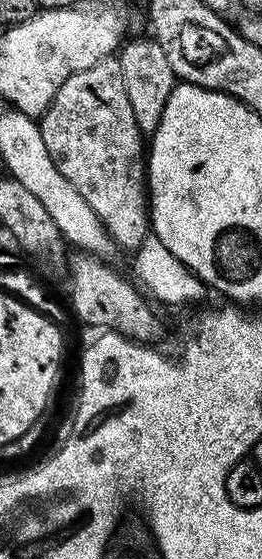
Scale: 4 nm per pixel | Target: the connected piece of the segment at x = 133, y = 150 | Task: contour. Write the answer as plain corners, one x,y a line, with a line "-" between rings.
108,57
97,61
97,65
91,66
90,69
81,69
81,73
73,73
73,77
69,77
69,81
65,81
65,85
61,85
61,89
57,89
53,101
48,105
47,112
38,120
38,124
41,136
45,139
45,146
49,149
49,155
53,159
53,164
57,165
57,169
61,171
65,179
69,180
73,188
85,197
85,201
89,203
93,212
97,213
97,217
103,222
104,229
115,239
118,247
121,249
139,248
149,234
149,192
145,182
145,136
139,131
137,120
133,115
133,106
130,105
129,94
126,93
118,58

